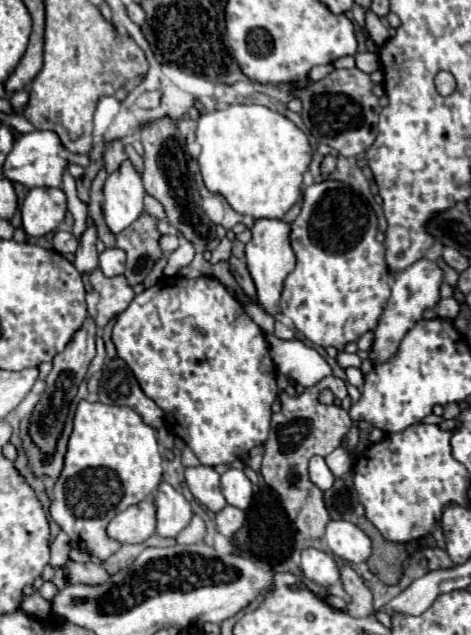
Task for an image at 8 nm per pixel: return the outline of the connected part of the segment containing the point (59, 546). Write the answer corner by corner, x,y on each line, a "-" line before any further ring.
59,531
59,535
55,537
55,541
51,543
51,561
49,561
49,565
51,567
63,567
65,561
67,561
67,557
69,557
69,551
71,551
71,547
69,547
67,533

